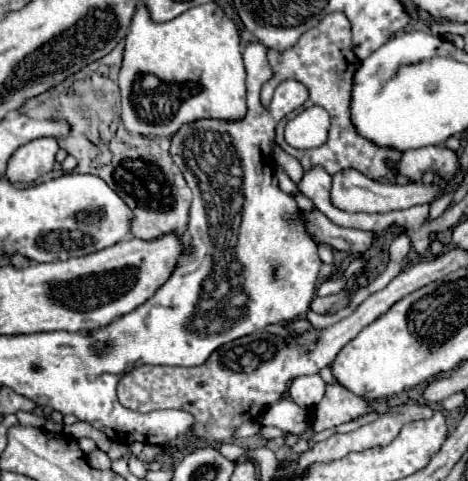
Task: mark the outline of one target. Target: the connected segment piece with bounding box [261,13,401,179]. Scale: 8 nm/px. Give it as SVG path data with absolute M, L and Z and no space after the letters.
M329 13L327 17L323 17L323 21L319 21L319 25L315 25L313 29L303 33L303 37L291 49L287 49L283 53L269 49L267 59L271 63L273 77L263 85L261 97L273 97L273 91L281 81L297 79L309 89L309 101L305 103L305 107L321 105L331 115L329 139L325 145L321 145L317 149L295 149L295 147L287 145L283 139L283 127L285 127L287 119L281 119L277 123L277 127L275 127L277 145L281 145L281 149L285 149L289 155L297 157L299 163L303 165L303 169L321 165L331 175L335 175L341 169L353 167L371 179L381 179L393 171L385 161L387 159L397 161L401 157L401 151L389 149L389 147L379 147L379 145L371 143L369 139L361 137L351 121L351 89L353 89L355 71L359 69L359 59L355 57L353 45L351 45L351 23L347 21L347 17L343 13Z

